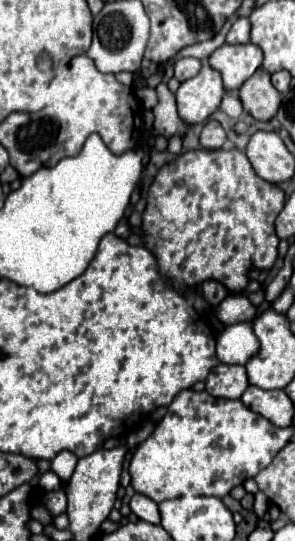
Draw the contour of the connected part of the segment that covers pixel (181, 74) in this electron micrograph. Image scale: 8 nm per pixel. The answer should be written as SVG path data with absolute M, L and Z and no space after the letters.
M181 58L173 66L174 77L179 82L185 82L185 80L193 78L199 72L199 68L201 68L201 60L197 60L197 58Z

